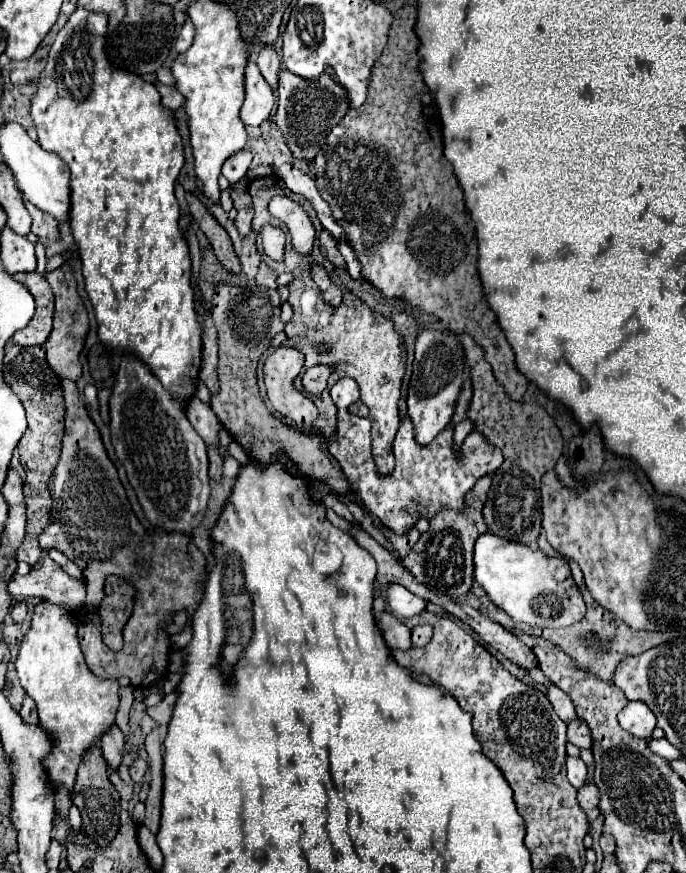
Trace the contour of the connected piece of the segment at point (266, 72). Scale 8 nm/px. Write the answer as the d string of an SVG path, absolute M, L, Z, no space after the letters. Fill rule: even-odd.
M263 46L261 52L259 52L259 56L257 56L257 66L259 66L263 78L267 80L267 84L269 84L273 90L277 90L275 84L277 84L279 64L281 64L279 52L277 52L273 46Z

